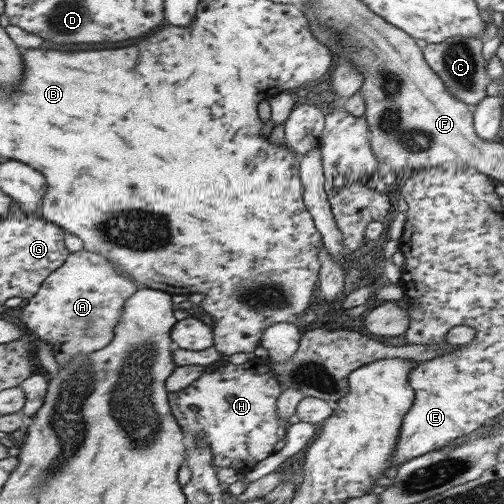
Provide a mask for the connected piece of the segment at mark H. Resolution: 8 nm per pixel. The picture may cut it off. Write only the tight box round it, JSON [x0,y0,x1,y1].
[171,359,289,475]

